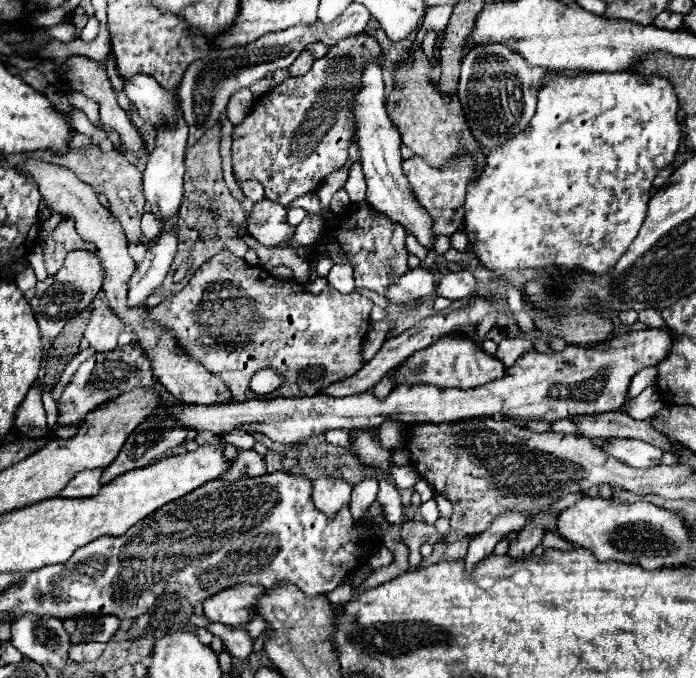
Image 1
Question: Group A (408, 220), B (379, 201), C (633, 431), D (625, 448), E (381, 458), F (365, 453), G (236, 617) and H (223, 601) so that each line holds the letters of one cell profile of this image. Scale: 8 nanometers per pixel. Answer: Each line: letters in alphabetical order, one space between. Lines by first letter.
A B
C
D
E F
G H

